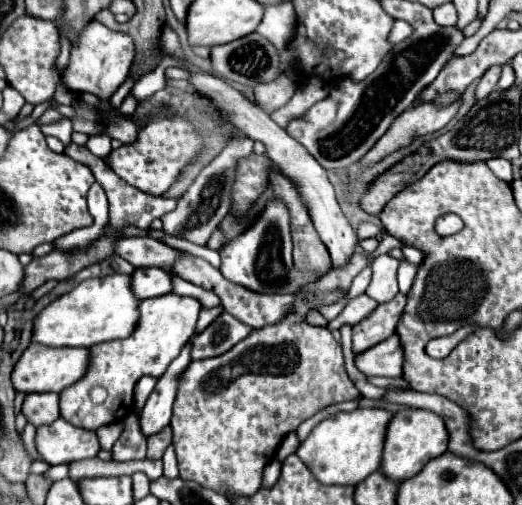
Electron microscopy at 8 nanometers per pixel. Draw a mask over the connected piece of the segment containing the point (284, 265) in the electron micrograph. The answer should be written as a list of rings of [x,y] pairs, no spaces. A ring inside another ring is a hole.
[[[267,200],[261,214],[255,222],[237,238],[229,240],[219,248],[221,256],[221,274],[237,282],[249,290],[263,292],[263,294],[289,294],[299,290],[307,282],[319,280],[319,276],[309,272],[299,272],[293,268],[293,260],[289,256],[289,208],[283,200]]]

